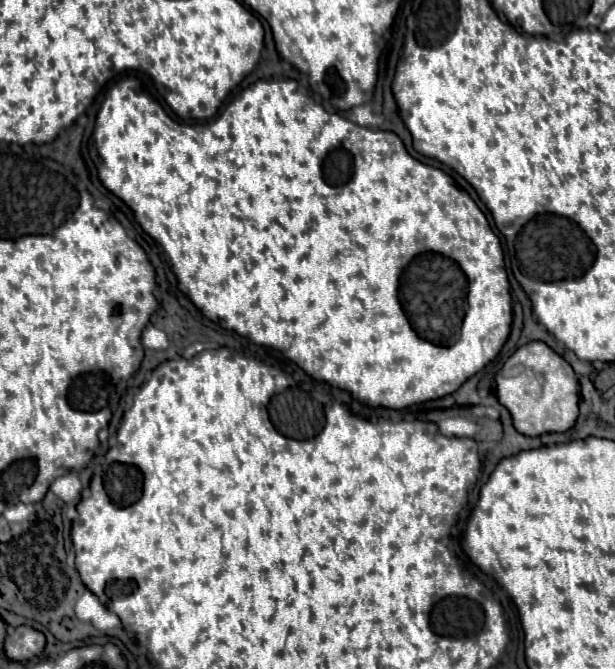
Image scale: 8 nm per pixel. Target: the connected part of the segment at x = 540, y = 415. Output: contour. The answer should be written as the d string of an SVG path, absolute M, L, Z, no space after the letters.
M544 342L520 346L494 378L496 398L508 408L514 428L524 436L566 432L578 418L578 380L570 364Z

